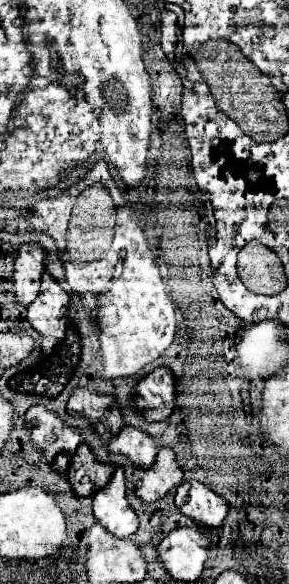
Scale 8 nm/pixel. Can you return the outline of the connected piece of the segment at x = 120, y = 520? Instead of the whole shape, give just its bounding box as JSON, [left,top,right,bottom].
[93,467,139,539]

